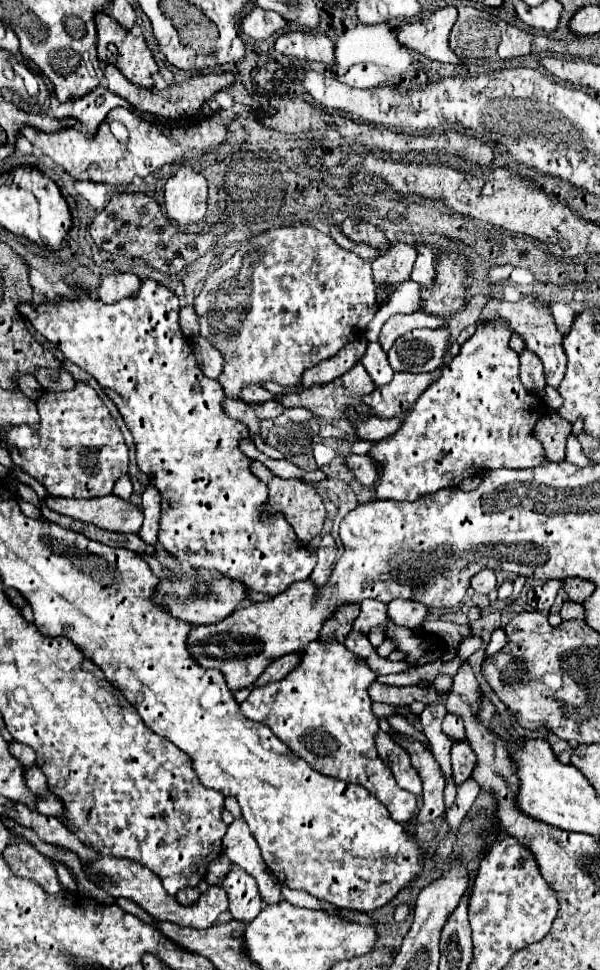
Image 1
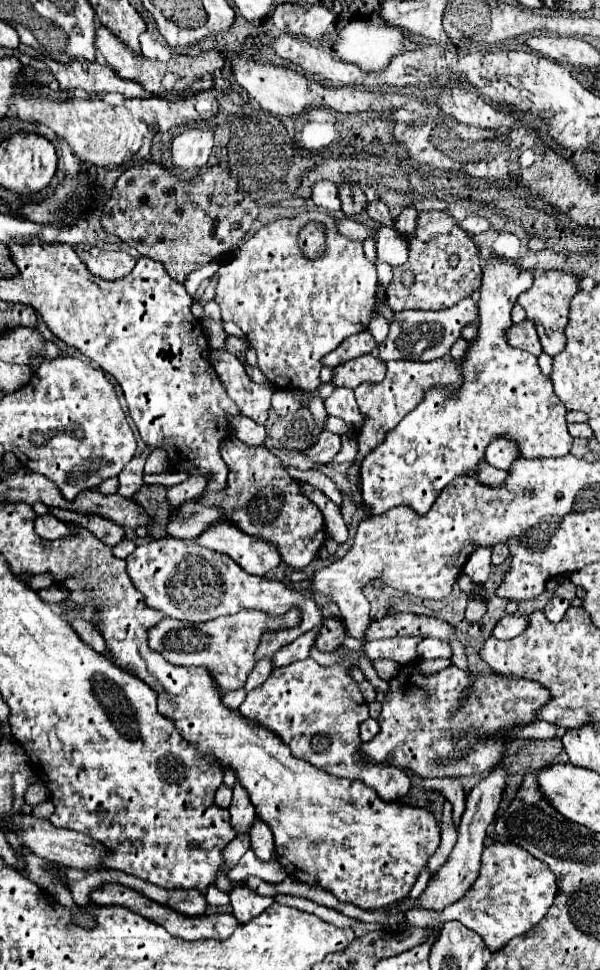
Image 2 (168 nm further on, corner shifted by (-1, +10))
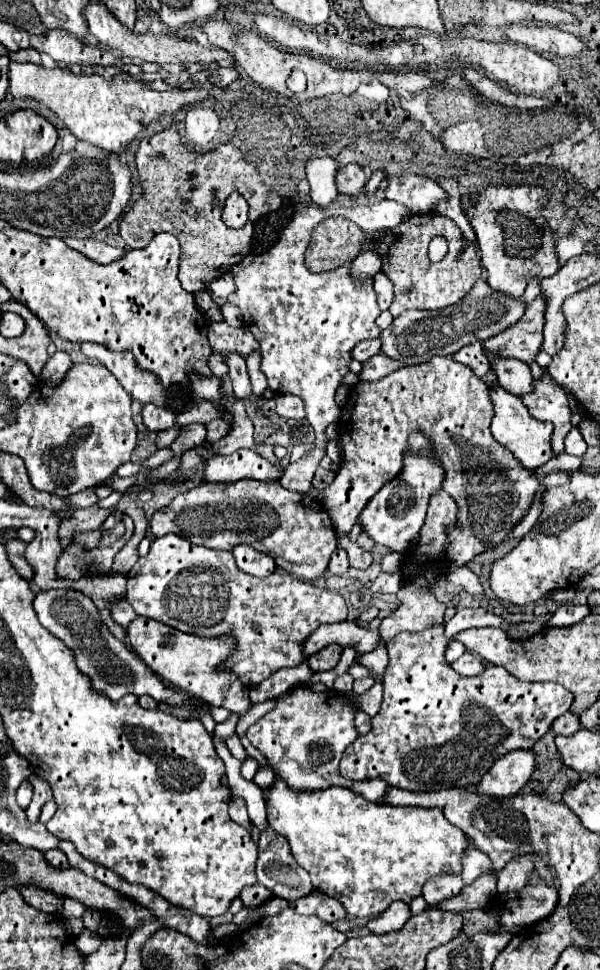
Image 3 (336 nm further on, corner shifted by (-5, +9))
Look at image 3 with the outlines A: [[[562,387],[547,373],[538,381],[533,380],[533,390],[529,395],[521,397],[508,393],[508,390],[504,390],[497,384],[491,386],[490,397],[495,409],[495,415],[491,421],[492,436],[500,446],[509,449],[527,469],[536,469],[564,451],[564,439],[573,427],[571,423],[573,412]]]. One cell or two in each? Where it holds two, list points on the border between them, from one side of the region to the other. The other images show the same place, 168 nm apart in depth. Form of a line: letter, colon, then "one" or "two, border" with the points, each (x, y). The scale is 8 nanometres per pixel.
A: two, border (520, 397), (523, 405), (536, 418), (552, 424), (550, 438), (552, 452), (555, 455)

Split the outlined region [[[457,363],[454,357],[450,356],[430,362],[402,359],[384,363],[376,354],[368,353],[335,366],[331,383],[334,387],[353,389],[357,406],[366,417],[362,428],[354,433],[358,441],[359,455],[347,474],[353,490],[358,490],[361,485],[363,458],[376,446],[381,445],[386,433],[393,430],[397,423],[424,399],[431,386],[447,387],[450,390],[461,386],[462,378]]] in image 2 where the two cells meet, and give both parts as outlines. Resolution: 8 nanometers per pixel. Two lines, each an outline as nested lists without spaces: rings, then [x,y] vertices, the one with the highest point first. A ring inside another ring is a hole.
[[[374,353],[348,360],[340,366],[335,366],[331,383],[334,387],[356,389],[363,382],[378,383],[386,375],[386,365]]]
[[[450,356],[437,358],[430,362],[409,359],[387,361],[385,363],[386,375],[383,380],[378,383],[363,382],[353,389],[357,406],[360,408],[361,414],[366,417],[362,428],[354,433],[358,441],[359,455],[347,474],[353,490],[358,490],[361,485],[363,458],[367,457],[376,446],[381,445],[386,433],[393,430],[397,423],[424,399],[424,395],[428,389],[431,389],[431,386],[447,387],[450,390],[461,386],[462,378],[457,363],[454,357]]]

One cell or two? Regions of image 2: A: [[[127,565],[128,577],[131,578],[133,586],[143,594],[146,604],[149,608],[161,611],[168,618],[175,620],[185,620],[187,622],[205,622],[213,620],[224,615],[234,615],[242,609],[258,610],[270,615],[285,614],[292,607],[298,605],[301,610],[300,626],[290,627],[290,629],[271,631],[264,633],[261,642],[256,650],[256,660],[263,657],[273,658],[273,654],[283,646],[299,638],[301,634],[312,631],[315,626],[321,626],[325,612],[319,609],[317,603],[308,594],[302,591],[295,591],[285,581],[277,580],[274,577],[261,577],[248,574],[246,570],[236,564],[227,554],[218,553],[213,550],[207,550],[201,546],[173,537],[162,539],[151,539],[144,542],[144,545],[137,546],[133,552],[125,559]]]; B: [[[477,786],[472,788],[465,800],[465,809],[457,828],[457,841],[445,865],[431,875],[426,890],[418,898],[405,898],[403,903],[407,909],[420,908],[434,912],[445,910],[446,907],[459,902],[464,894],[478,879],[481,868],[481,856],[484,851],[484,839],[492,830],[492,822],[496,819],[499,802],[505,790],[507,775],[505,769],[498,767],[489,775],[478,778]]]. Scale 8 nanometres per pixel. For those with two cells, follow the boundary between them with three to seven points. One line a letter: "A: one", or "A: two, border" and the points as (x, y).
A: one
B: one

